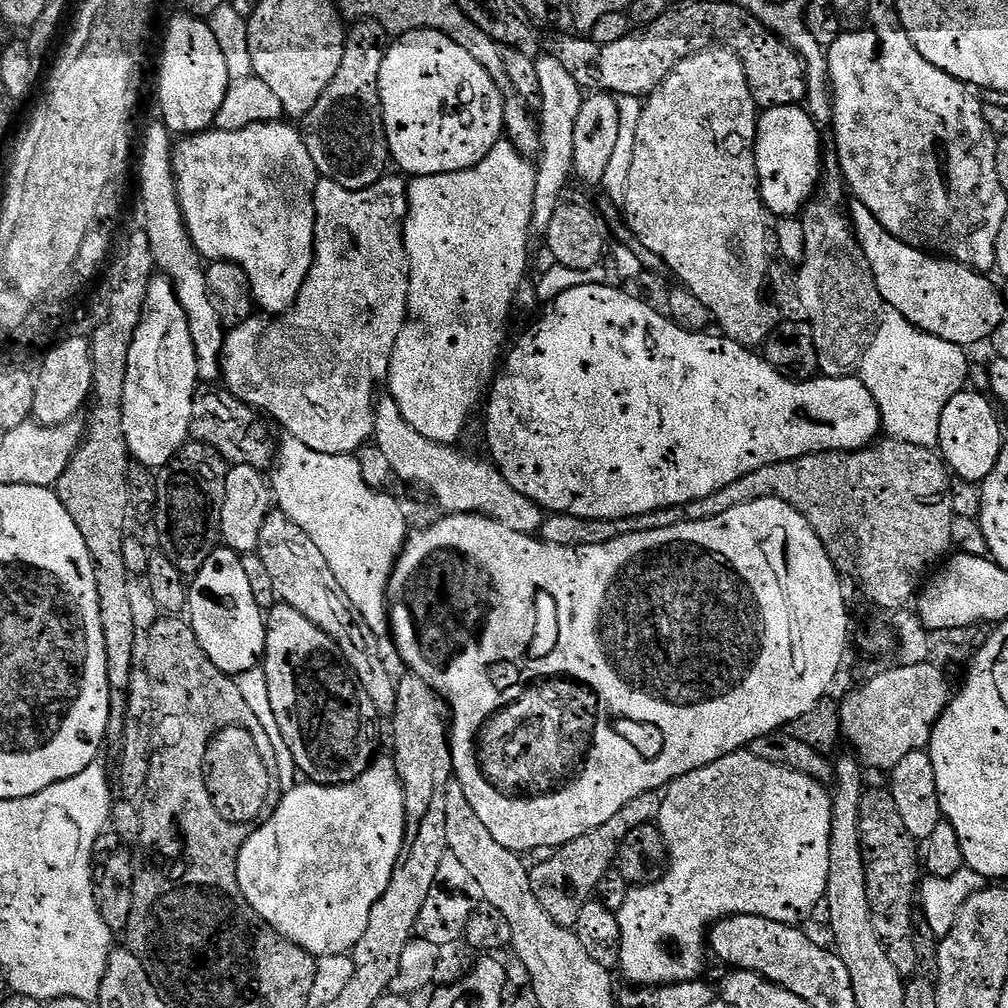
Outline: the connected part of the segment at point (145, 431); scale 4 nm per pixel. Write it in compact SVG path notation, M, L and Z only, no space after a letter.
M153 278L134 342L124 383L124 429L133 461L159 470L178 455L192 431L192 407L198 387L198 358L186 312L167 278Z

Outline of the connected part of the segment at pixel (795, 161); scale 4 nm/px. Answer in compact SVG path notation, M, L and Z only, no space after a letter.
M799 104L765 108L756 122L756 169L760 197L765 209L776 218L795 217L820 180L820 132L806 109Z

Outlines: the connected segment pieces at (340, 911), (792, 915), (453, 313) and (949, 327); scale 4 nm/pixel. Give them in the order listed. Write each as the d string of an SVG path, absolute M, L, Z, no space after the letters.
M381 755L373 759L356 780L349 784L314 784L311 782L297 783L296 787L289 788L280 797L280 805L277 806L272 815L265 820L264 824L240 848L238 854L238 866L236 867L236 881L240 892L246 898L248 905L260 915L268 925L285 940L302 946L312 956L342 956L351 953L352 948L362 938L366 931L366 922L370 922L370 910L374 910L374 902L386 894L386 886L394 874L394 866L400 857L400 851L404 845L404 831L406 830L406 806L404 805L404 784L396 773L396 761L391 755Z
M741 750L739 752L731 752L726 754L722 758L718 758L714 762L710 762L706 766L701 768L693 768L691 772L685 774L685 776L678 776L671 784L667 785L666 791L663 793L664 801L662 802L662 810L660 811L659 826L662 830L662 834L666 838L668 843L668 872L658 882L653 884L646 884L643 886L636 886L629 891L626 902L622 906L620 911L620 933L622 934L622 954L620 955L620 967L619 971L624 972L624 976L629 985L632 986L659 986L661 984L677 984L678 982L686 982L687 980L697 979L701 975L700 972L704 968L704 952L706 956L706 937L713 924L717 920L724 920L727 916L761 916L762 918L770 918L774 922L782 922L789 926L803 925L803 920L815 910L816 907L821 907L824 895L828 889L828 879L830 878L830 830L832 829L832 797L829 789L821 781L817 780L815 776L808 776L805 772L795 772L789 768L783 768L778 766L774 762L766 762L762 758L754 758L754 754L750 750Z
M501 138L500 141L495 144L490 150L490 154L486 154L486 158L482 158L482 162L475 164L473 168L467 168L461 172L447 172L446 174L438 174L437 176L418 176L415 177L409 183L408 186L408 217L404 220L404 245L406 246L406 254L408 255L408 269L410 270L410 290L408 291L408 320L404 323L404 329L402 334L398 334L398 342L394 346L394 354L392 355L392 361L388 367L388 375L386 377L386 385L388 384L387 391L392 397L394 397L396 405L399 406L399 412L406 422L410 423L410 426L414 427L414 430L422 434L422 438L430 438L434 442L439 444L455 445L456 439L459 438L463 432L464 427L468 424L468 415L476 408L476 403L481 403L482 393L489 387L490 381L493 379L494 373L498 368L498 361L501 359L500 347L504 344L504 327L508 324L508 315L512 312L512 300L517 299L518 293L525 283L524 271L528 268L528 236L532 232L532 207L534 206L534 182L536 181L536 169L533 161L529 157L524 156L514 145L508 141L507 138Z
M849 203L846 211L852 222L852 231L856 233L856 241L866 254L866 262L870 262L870 270L874 270L874 282L878 282L878 290L891 311L902 314L923 332L961 346L976 344L979 340L987 341L996 327L1005 320L1004 300L985 273L975 272L973 268L967 268L957 260L925 252L922 248L915 248L894 238L894 234L890 234L890 230L886 230L886 226L882 226L882 222L878 222L878 218L874 218L874 214L870 214L864 204Z

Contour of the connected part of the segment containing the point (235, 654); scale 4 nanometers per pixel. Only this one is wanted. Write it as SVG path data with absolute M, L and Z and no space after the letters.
M217 546L210 558L202 562L188 584L186 616L202 650L206 650L210 662L214 662L220 672L239 674L261 663L268 633L266 616L254 598L254 590L250 590L250 578L246 578L241 553Z

